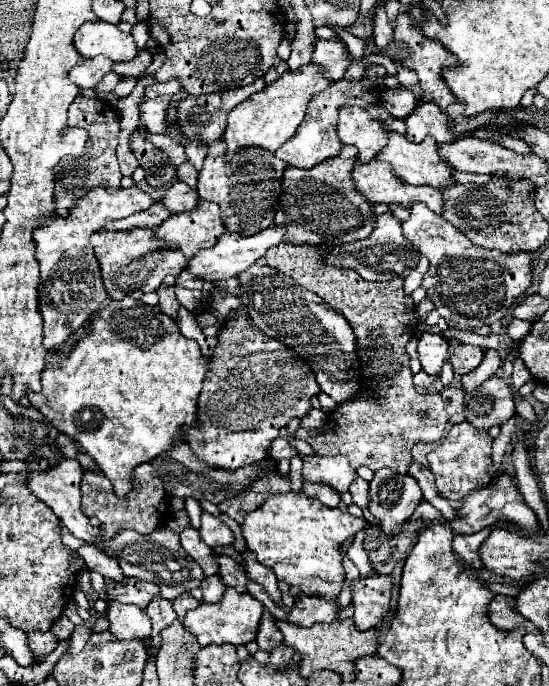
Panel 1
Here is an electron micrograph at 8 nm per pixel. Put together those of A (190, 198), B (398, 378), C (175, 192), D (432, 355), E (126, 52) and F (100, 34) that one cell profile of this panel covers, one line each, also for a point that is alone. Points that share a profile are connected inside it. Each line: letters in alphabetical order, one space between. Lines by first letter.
A C
B
D
E F

